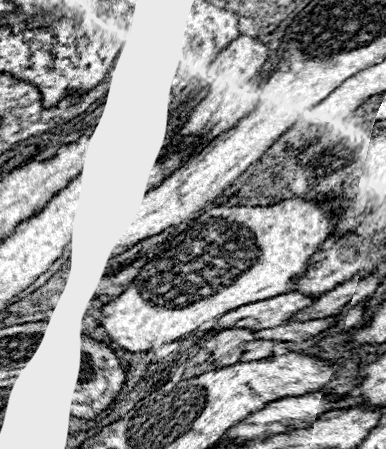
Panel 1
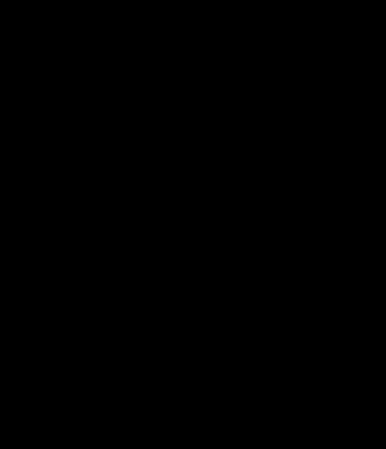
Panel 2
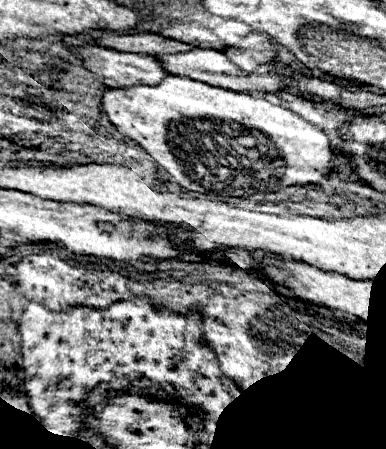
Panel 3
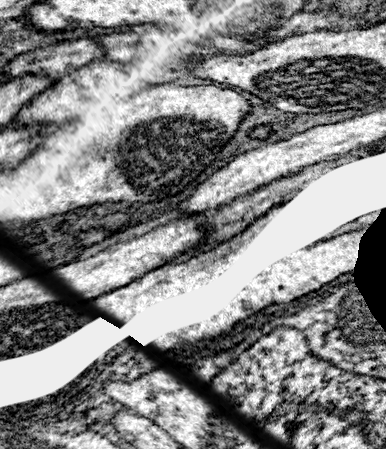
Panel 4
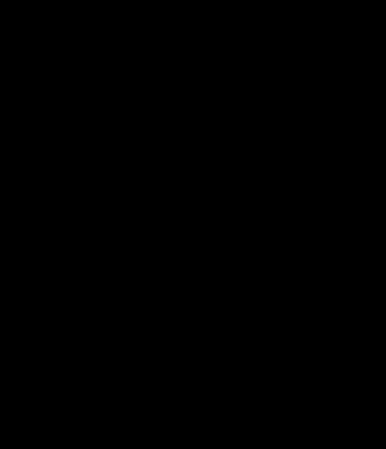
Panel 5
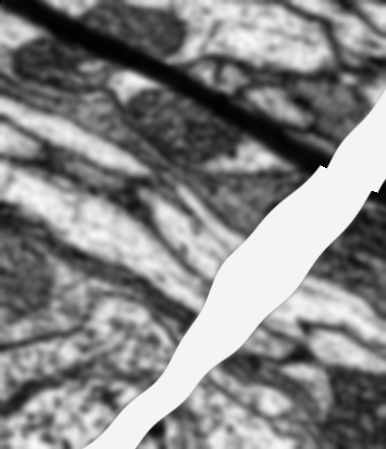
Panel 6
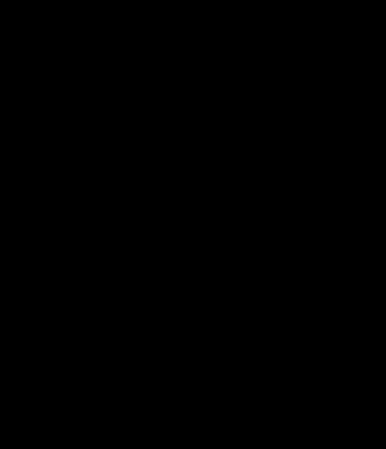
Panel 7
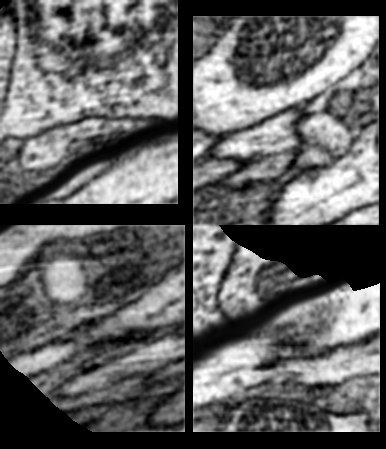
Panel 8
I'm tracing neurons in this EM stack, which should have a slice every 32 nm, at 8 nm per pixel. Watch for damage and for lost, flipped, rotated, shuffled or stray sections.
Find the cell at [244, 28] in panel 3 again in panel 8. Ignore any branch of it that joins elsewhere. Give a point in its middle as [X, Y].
[314, 155]

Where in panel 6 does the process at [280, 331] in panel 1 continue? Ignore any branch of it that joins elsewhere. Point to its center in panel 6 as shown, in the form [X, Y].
[270, 100]

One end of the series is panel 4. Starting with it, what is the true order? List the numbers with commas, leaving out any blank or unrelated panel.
4, 6, 8, 1, 3

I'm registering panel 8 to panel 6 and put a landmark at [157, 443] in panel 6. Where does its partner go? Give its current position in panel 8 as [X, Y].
[75, 37]

